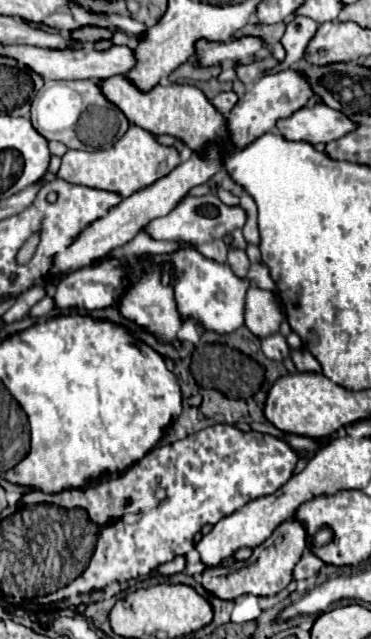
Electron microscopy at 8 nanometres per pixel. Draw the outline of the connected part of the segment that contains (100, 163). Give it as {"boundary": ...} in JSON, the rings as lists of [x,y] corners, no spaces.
{"boundary":[[[130,126],[128,132],[106,150],[68,150],[62,156],[62,166],[56,172],[58,178],[70,184],[82,184],[98,190],[110,190],[128,198],[130,194],[154,184],[162,176],[168,176],[180,164],[180,154],[174,148],[162,146],[154,140],[154,136],[138,126]]]}

